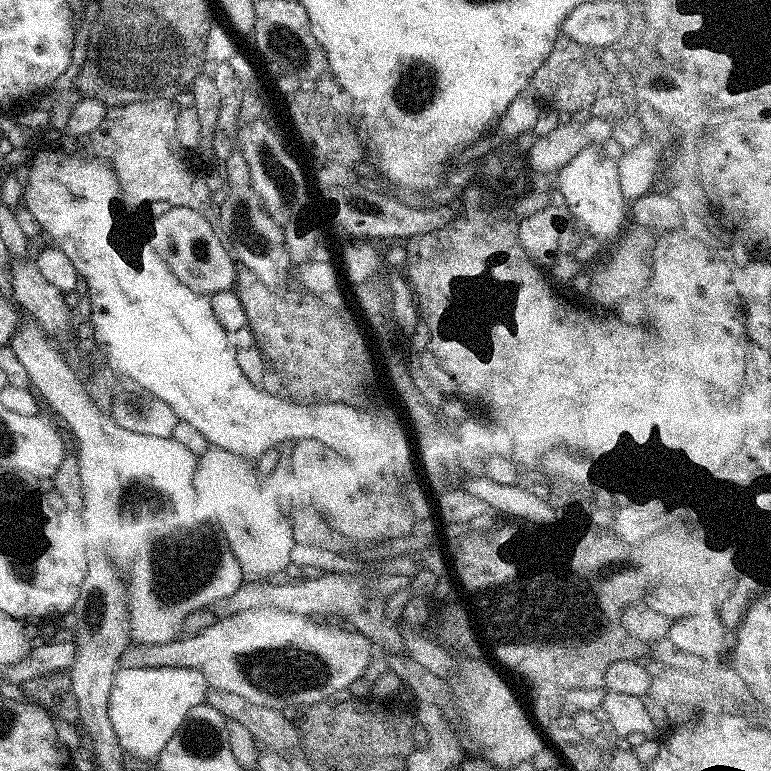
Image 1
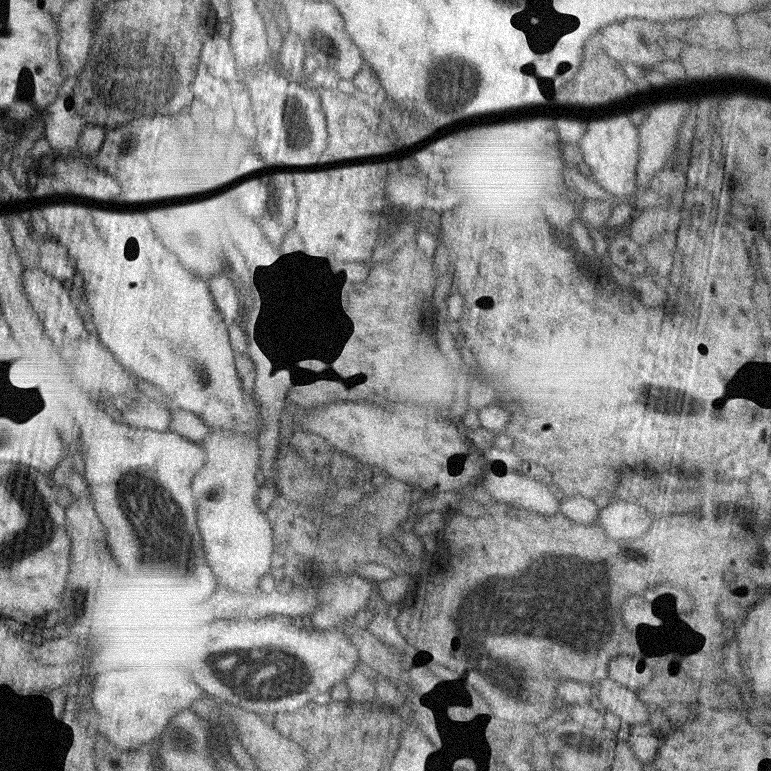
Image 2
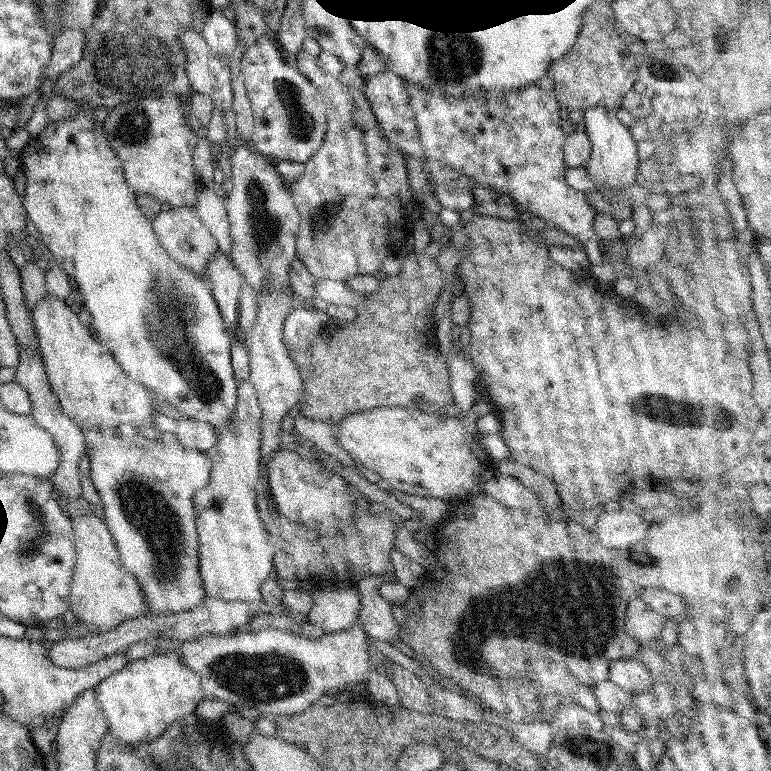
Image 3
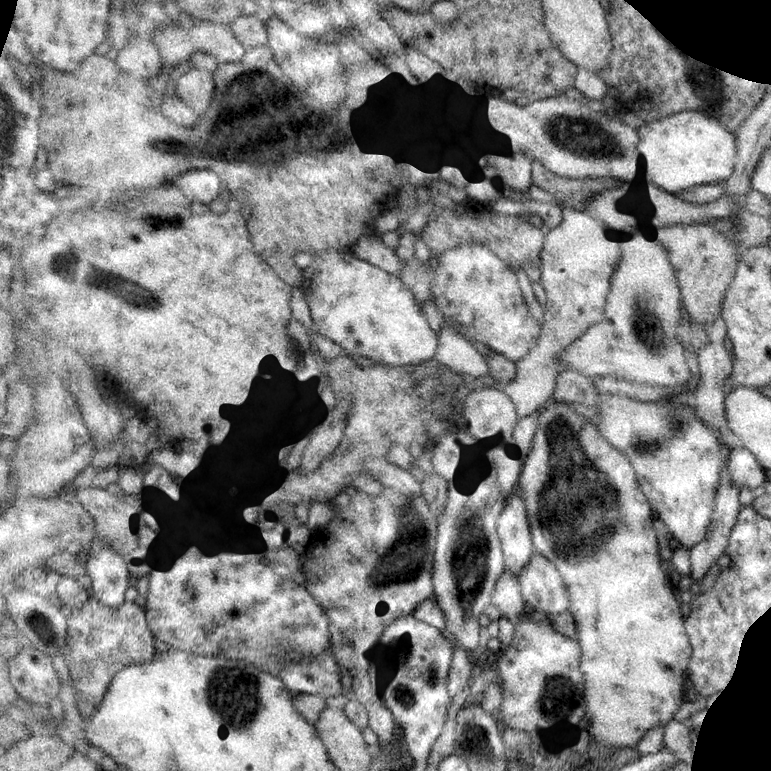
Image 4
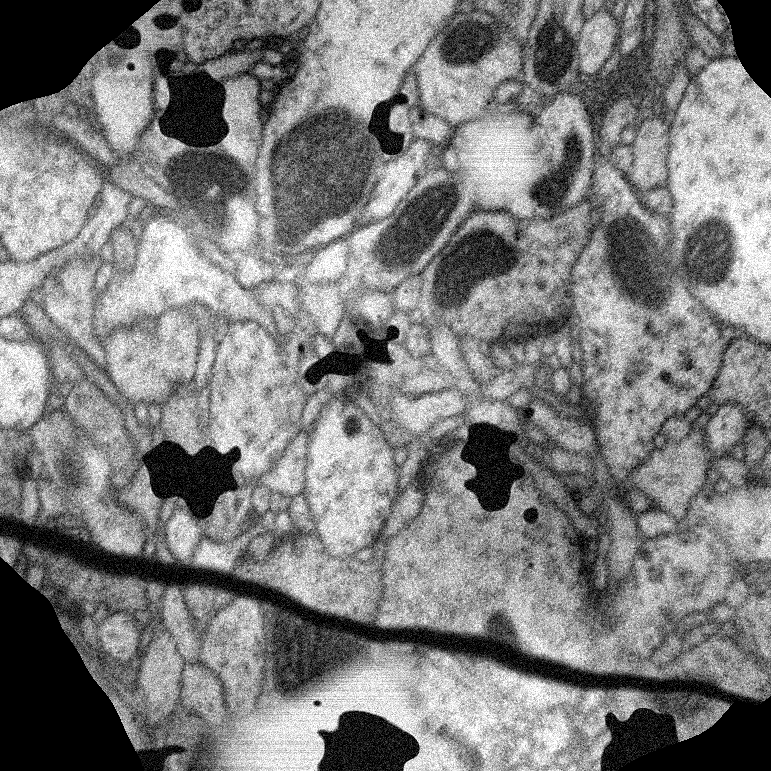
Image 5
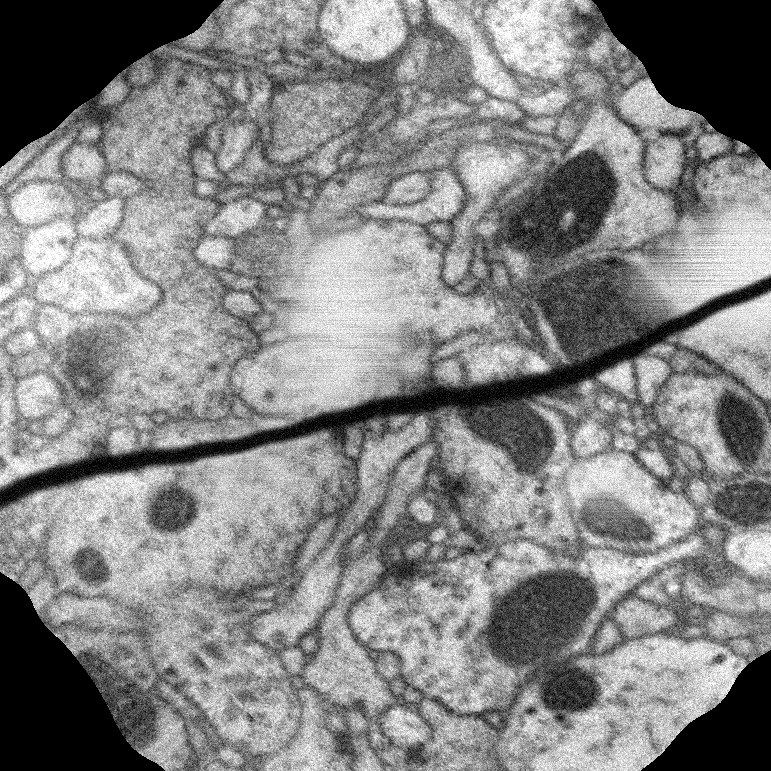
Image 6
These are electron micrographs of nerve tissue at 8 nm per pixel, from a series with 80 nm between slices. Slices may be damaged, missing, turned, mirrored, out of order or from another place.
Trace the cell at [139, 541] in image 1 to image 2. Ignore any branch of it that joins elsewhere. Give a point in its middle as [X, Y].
[140, 482]

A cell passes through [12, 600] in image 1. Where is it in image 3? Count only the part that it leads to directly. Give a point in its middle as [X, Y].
[8, 544]

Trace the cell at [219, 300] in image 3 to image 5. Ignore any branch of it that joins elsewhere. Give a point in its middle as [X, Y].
[400, 173]

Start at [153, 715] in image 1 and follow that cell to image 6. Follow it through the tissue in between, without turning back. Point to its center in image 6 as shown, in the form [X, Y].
[365, 23]

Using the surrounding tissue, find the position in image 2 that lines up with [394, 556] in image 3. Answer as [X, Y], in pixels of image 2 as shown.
[393, 550]

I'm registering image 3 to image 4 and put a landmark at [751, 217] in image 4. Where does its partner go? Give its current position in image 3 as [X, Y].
[75, 641]

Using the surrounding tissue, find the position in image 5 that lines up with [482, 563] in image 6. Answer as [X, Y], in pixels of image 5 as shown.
[584, 320]

